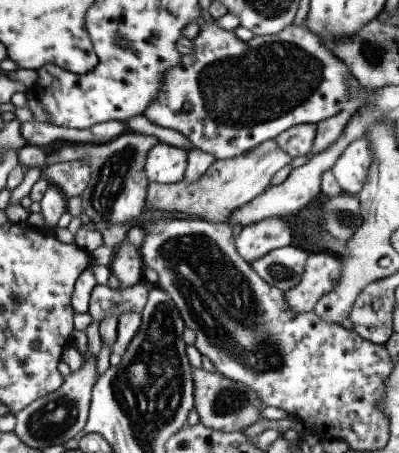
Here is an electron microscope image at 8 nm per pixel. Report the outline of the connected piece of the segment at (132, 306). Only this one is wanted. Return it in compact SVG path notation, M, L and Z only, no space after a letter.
M142 279L131 287L113 289L107 284L97 284L90 296L89 312L95 321L101 323L112 313L121 314L126 311L136 311L142 313L148 301L148 293L154 286Z

